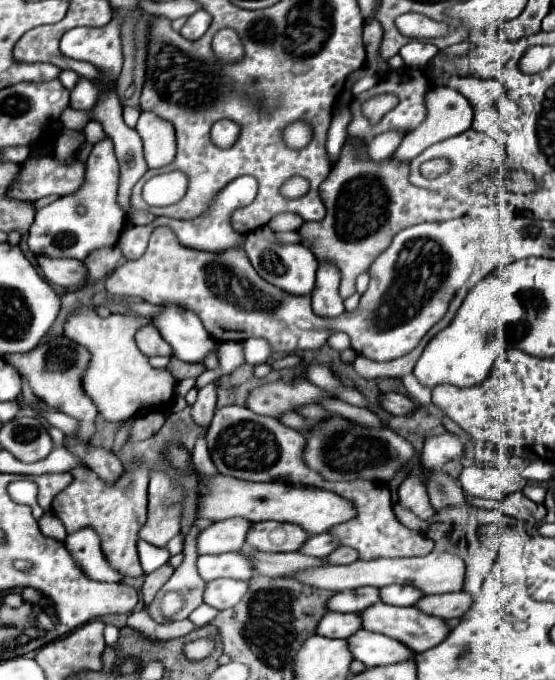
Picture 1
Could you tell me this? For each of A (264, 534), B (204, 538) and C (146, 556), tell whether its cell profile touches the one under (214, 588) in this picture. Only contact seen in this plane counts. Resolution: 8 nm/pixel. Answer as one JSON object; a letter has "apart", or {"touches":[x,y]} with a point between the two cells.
{"A":"apart","B":"apart","C":"apart"}

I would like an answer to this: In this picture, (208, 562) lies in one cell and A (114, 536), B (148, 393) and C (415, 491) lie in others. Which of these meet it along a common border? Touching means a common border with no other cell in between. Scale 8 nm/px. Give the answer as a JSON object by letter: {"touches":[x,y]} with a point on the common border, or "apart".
{"A":"apart","B":"apart","C":"apart"}

